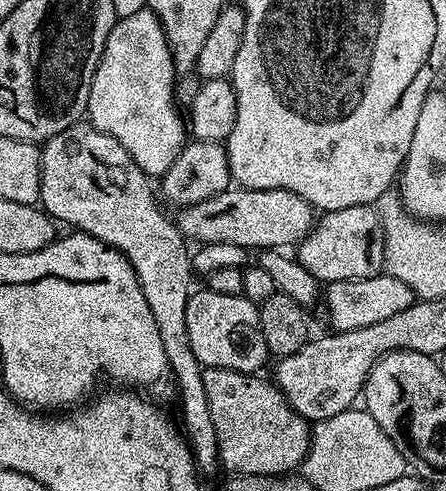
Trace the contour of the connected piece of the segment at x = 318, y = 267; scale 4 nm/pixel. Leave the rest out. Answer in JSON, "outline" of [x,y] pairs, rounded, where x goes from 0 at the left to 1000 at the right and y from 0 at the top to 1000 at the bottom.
{"outline":[[[830,418],[729,432],[693,479],[666,497],[664,525],[722,580],[850,558],[861,544],[857,440]]]}

